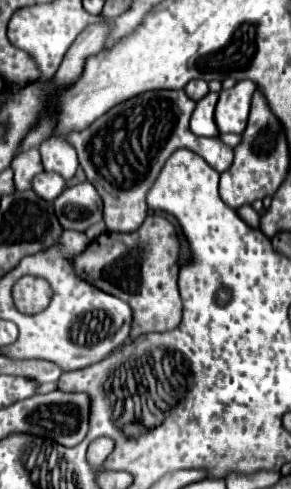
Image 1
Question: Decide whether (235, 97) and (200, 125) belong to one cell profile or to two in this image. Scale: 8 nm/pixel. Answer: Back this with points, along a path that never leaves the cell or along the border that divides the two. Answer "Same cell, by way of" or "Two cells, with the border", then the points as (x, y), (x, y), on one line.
Two cells, with the border (219, 93), (219, 98), (215, 107), (215, 121), (219, 133)

